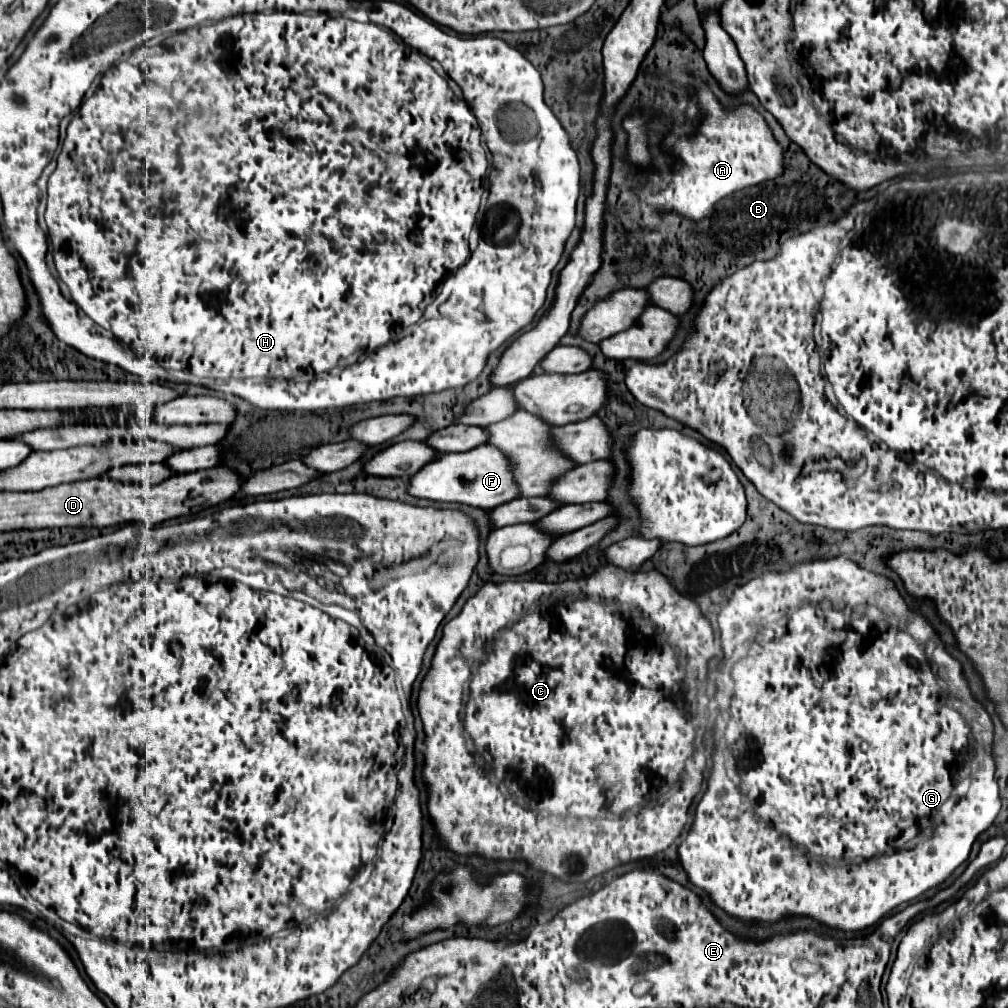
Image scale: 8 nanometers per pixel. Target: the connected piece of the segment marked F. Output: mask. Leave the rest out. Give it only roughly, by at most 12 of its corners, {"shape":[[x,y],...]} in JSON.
{"shape":[[483,444],[441,454],[409,494],[489,510],[519,498],[513,464]]}

